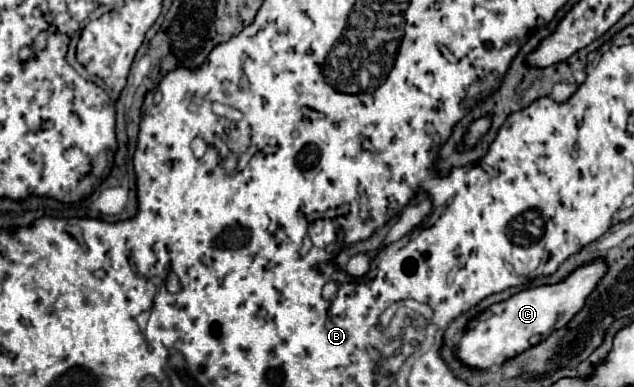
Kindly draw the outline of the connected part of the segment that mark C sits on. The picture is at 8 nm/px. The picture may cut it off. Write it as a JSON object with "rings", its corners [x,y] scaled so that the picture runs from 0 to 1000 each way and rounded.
{"rings":[[[937,669],[931,680],[905,695],[893,721],[874,736],[852,736],[826,747],[804,773],[776,788],[770,824],[751,824],[732,855],[719,917],[741,948],[773,953],[776,943],[792,943],[795,933],[814,922],[817,912],[858,881],[871,855],[896,840],[896,829],[921,793],[924,767],[953,721],[959,685],[953,669]]]}

